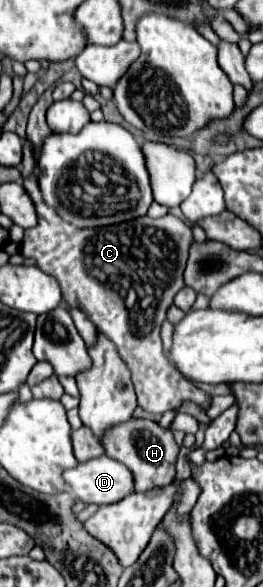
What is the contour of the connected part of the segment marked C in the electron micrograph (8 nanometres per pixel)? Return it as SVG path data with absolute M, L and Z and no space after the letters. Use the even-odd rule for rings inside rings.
M38 175L24 179L24 189L36 205L38 225L24 229L20 253L32 259L36 267L54 275L62 287L62 303L68 309L80 309L118 349L118 355L132 371L138 405L150 413L178 413L186 401L202 407L206 413L212 395L196 387L180 375L178 369L164 357L160 341L160 325L174 295L184 287L182 273L188 259L188 245L192 243L190 227L174 217L164 215L152 219L148 215L106 227L80 229L66 223L54 209L50 209L38 185ZM132 285L132 307L126 305L126 291Z

